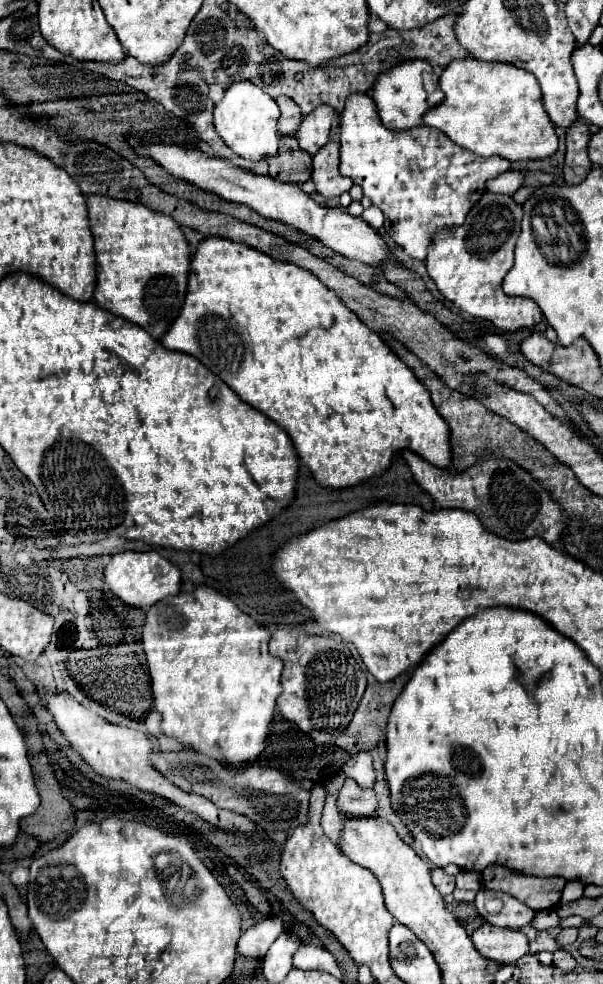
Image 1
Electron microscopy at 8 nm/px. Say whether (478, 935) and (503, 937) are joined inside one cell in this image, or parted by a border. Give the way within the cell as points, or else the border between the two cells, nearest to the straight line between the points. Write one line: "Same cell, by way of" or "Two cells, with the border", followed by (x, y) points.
Same cell, by way of (491, 937)

